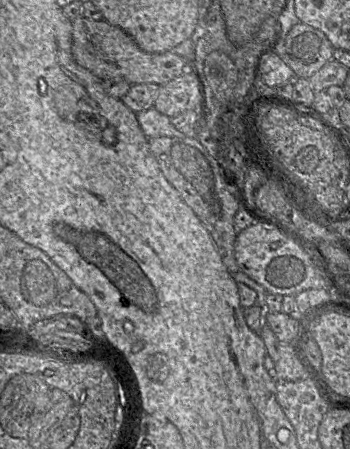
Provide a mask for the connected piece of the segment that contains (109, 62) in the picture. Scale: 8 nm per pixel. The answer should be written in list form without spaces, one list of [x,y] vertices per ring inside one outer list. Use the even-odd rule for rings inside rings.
[[[83,16],[72,21],[71,52],[78,65],[89,70],[100,80],[122,78],[130,85],[155,83],[161,86],[182,75],[190,67],[185,58],[172,51],[145,52],[120,27],[103,19],[91,20]]]

